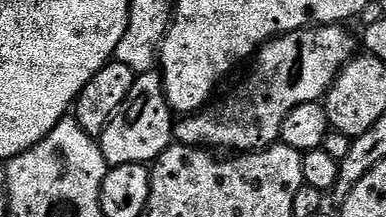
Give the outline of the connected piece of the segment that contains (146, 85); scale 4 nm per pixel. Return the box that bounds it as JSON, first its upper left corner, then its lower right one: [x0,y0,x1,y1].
[100,71,175,166]

